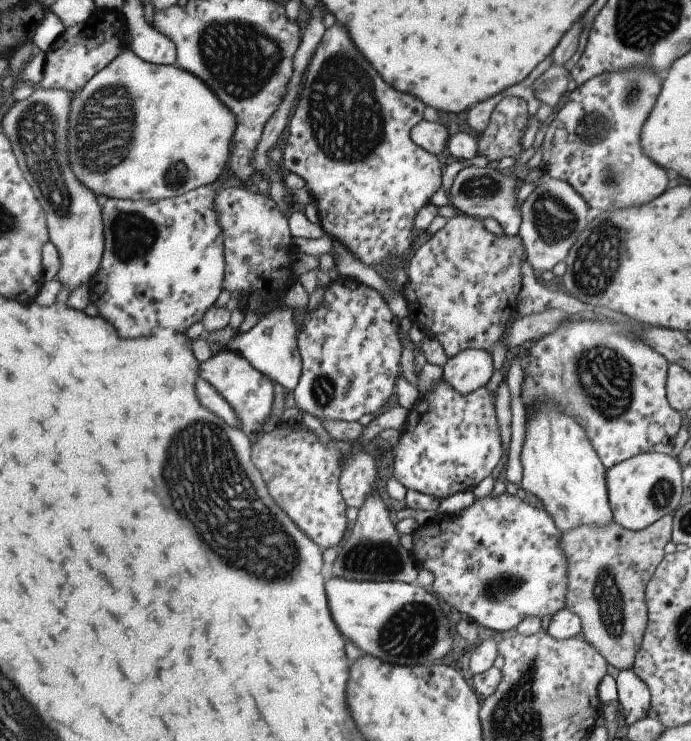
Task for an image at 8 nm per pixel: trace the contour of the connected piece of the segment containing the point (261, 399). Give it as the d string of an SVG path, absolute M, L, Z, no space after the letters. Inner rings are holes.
M229 348L219 350L209 360L202 362L200 376L208 380L230 402L242 420L243 430L251 440L256 441L263 434L262 422L271 416L271 410L273 410L274 381L266 373L255 368L255 365L251 364L251 361L242 353Z

